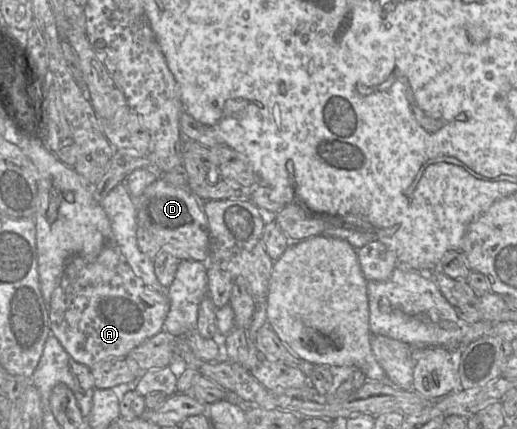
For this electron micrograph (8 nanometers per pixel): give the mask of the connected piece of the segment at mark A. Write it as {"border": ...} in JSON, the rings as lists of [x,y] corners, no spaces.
{"border":[[[113,240],[96,257],[71,258],[66,263],[48,304],[51,332],[75,361],[90,368],[107,359],[125,358],[134,348],[155,336],[163,329],[169,309],[166,289],[155,291],[136,276]]]}

